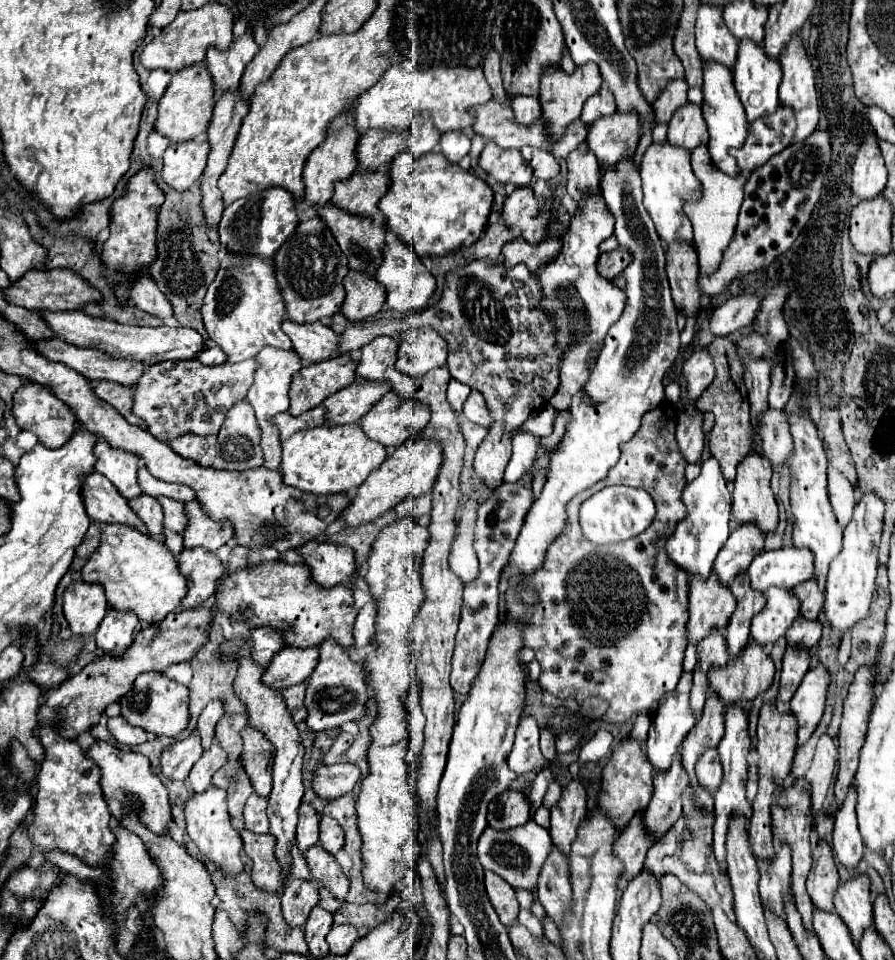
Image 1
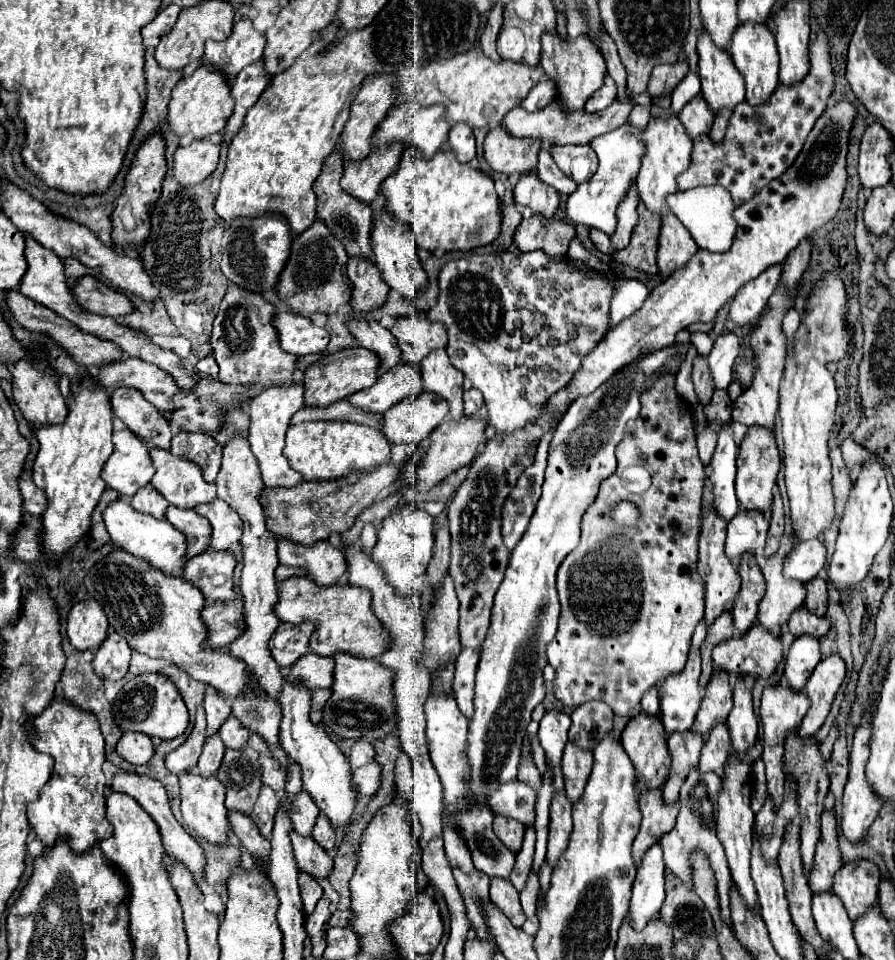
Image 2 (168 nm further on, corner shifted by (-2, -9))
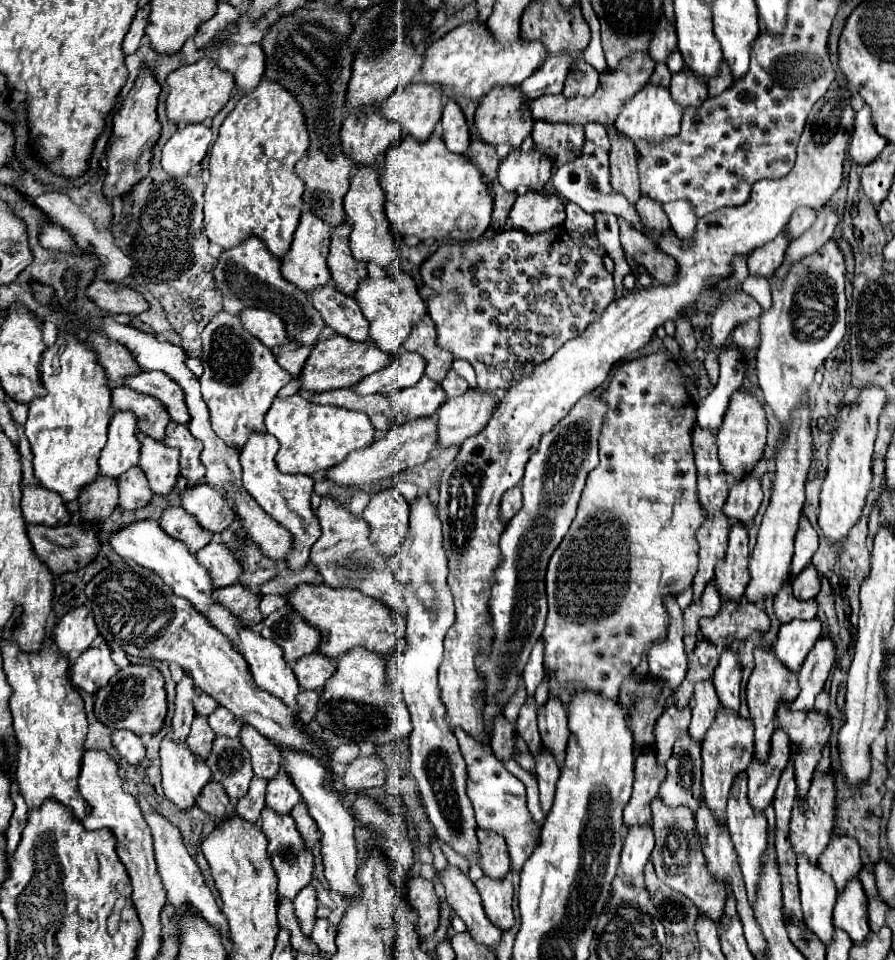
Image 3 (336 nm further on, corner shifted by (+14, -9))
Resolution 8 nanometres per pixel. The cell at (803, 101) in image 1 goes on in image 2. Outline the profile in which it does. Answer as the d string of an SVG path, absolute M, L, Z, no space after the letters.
M792 4L788 16L774 16L776 44L780 52L780 84L802 82L810 72L810 4Z

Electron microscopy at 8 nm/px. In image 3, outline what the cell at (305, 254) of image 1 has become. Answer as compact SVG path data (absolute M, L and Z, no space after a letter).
M302 212L300 224L294 232L292 248L290 248L288 256L284 256L284 260L282 260L282 274L306 294L310 294L312 288L318 288L320 284L330 282L330 272L328 272L328 266L326 266L326 256L328 256L328 246L330 246L330 232L332 232L332 226L328 222L320 220L312 212Z

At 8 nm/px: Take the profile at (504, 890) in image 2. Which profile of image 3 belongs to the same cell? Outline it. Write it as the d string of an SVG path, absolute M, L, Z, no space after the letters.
M482 876L476 882L476 888L482 896L482 906L488 916L488 920L498 926L500 930L510 930L514 926L514 912L512 912L512 896L514 888L508 878L492 880L488 876Z

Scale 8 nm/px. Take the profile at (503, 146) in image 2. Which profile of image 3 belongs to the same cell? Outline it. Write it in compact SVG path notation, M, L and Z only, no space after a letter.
M494 86L482 100L476 110L476 128L482 140L488 144L508 142L512 148L518 148L526 136L530 136L534 118L530 112L530 100L524 98L520 86Z

